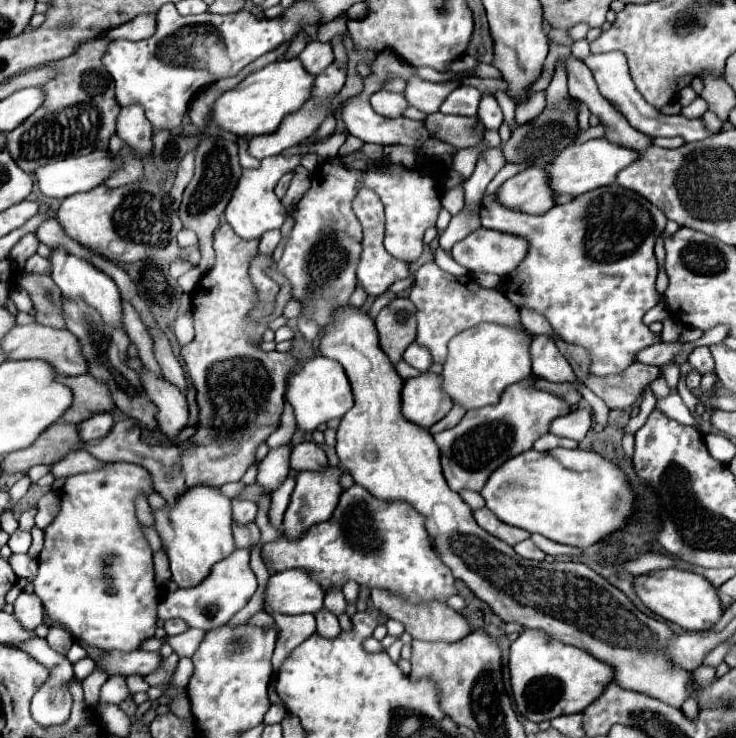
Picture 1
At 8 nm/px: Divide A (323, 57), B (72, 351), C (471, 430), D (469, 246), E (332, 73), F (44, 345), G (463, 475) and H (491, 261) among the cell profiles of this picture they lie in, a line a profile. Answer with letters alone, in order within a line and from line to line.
A
B F
C G
D H
E

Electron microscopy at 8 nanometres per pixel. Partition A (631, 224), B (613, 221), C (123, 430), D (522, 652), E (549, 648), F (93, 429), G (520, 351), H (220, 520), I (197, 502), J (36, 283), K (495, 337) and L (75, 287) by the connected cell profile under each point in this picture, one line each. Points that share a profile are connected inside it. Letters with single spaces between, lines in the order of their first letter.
A B
C
D E
F
G K
H I
J
L

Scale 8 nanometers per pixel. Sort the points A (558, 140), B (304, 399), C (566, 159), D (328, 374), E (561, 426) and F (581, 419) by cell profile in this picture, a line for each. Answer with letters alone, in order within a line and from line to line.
A
B D
C
E F

